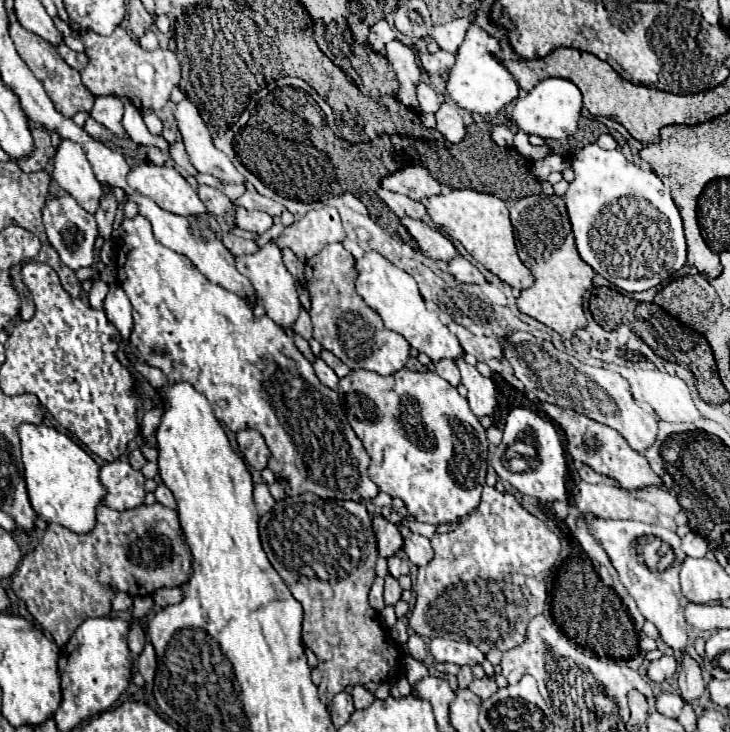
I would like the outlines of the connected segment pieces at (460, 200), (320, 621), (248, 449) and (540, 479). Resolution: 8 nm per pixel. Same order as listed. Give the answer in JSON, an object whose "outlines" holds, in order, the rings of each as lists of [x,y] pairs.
{"outlines":[[[[472,189],[450,191],[448,195],[434,195],[426,199],[426,209],[436,227],[444,229],[444,233],[462,243],[462,247],[488,271],[492,271],[500,281],[508,283],[514,289],[528,289],[534,283],[532,273],[520,261],[514,243],[514,229],[510,223],[510,215],[506,203],[494,195],[478,193]]],[[[314,493],[286,497],[278,501],[270,513],[260,517],[260,539],[268,561],[304,609],[302,641],[318,657],[318,669],[322,673],[322,683],[318,687],[320,701],[330,705],[334,695],[346,687],[356,683],[366,685],[368,681],[380,683],[396,677],[402,653],[398,653],[398,647],[386,636],[378,613],[368,603],[368,591],[376,577],[374,563],[378,559],[378,549],[372,533],[372,519],[366,507],[356,501],[324,501]]],[[[244,429],[244,431],[238,431],[236,439],[238,439],[238,449],[240,449],[244,461],[250,467],[254,467],[256,471],[266,469],[268,459],[270,459],[270,451],[266,447],[264,437],[254,429]]],[[[514,408],[510,411],[504,428],[502,444],[514,445],[516,441],[524,439],[526,435],[532,437],[534,443],[538,443],[538,457],[536,457],[536,465],[532,469],[520,471],[520,473],[512,473],[510,469],[504,467],[502,459],[492,459],[492,467],[498,473],[498,477],[506,483],[510,483],[512,487],[516,487],[520,493],[524,495],[532,495],[538,497],[540,501],[564,501],[566,499],[566,453],[564,447],[560,447],[560,435],[554,429],[554,425],[548,419],[542,419],[535,411],[527,408]]]]}

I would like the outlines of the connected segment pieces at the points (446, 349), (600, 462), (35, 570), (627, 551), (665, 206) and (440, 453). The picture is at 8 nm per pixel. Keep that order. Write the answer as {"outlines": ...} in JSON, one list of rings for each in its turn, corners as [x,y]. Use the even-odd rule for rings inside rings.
{"outlines":[[[[374,251],[366,253],[364,259],[356,261],[356,267],[358,267],[356,293],[382,317],[388,329],[400,333],[414,349],[426,353],[434,363],[440,359],[456,361],[464,357],[464,349],[460,347],[460,341],[448,331],[448,327],[440,323],[436,311],[426,309],[416,281],[406,271],[394,267],[390,261],[386,261]]],[[[542,403],[542,407],[544,407],[544,413],[554,423],[558,423],[562,427],[562,431],[566,435],[568,451],[570,451],[570,455],[576,461],[582,461],[588,467],[592,467],[594,471],[616,479],[620,483],[620,487],[628,489],[628,491],[636,491],[638,487],[644,487],[644,485],[658,485],[662,481],[650,469],[646,457],[640,455],[640,453],[636,453],[634,449],[630,449],[630,445],[626,443],[626,439],[616,429],[610,429],[608,425],[596,423],[594,419],[590,419],[590,417],[586,417],[582,413],[576,413],[574,409],[564,409],[564,407],[550,405],[550,403]]],[[[160,503],[128,511],[100,505],[96,527],[88,535],[78,535],[58,523],[50,523],[38,547],[20,561],[12,577],[12,591],[42,629],[52,635],[56,645],[64,647],[82,621],[110,615],[110,601],[116,591],[144,597],[160,587],[180,587],[190,577],[192,553],[174,509]]],[[[590,519],[590,529],[596,535],[596,539],[602,543],[604,551],[608,553],[612,565],[618,571],[618,577],[622,581],[622,585],[628,589],[628,593],[634,597],[640,613],[652,621],[658,631],[660,637],[666,645],[670,645],[674,651],[686,651],[686,643],[688,643],[688,623],[686,617],[682,613],[682,609],[686,609],[686,605],[690,601],[686,601],[686,597],[682,595],[680,589],[680,581],[678,581],[678,569],[682,567],[682,561],[686,559],[686,553],[680,547],[680,537],[668,529],[662,529],[658,525],[646,525],[646,523],[638,523],[638,521],[604,521],[604,519]],[[644,535],[656,535],[662,541],[670,543],[674,553],[676,553],[676,563],[670,565],[666,571],[662,573],[652,573],[646,563],[640,559],[640,555],[636,553],[636,541]]],[[[596,143],[574,155],[572,171],[574,181],[564,195],[564,203],[576,249],[598,275],[622,291],[634,293],[668,281],[686,265],[682,217],[654,171],[636,167],[620,149],[604,151]]],[[[400,369],[396,375],[382,377],[372,371],[352,371],[338,383],[340,403],[348,423],[362,439],[366,453],[372,457],[370,479],[390,497],[400,497],[410,515],[418,521],[440,525],[452,523],[478,507],[486,479],[488,439],[486,429],[470,411],[468,401],[436,371],[412,373]]]]}

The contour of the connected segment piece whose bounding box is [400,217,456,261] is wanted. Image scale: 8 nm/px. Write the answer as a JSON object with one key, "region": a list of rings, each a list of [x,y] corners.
{"region":[[[402,217],[400,221],[408,229],[408,233],[416,239],[424,255],[440,261],[450,261],[456,255],[452,241],[446,239],[436,227],[428,227],[424,221],[410,219],[410,217]]]}

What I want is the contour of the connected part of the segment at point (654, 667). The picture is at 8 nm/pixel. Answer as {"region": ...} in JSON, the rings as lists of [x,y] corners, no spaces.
{"region":[[[664,655],[658,661],[652,661],[648,667],[648,677],[656,683],[662,683],[666,679],[670,679],[678,669],[678,657],[674,655]]]}

